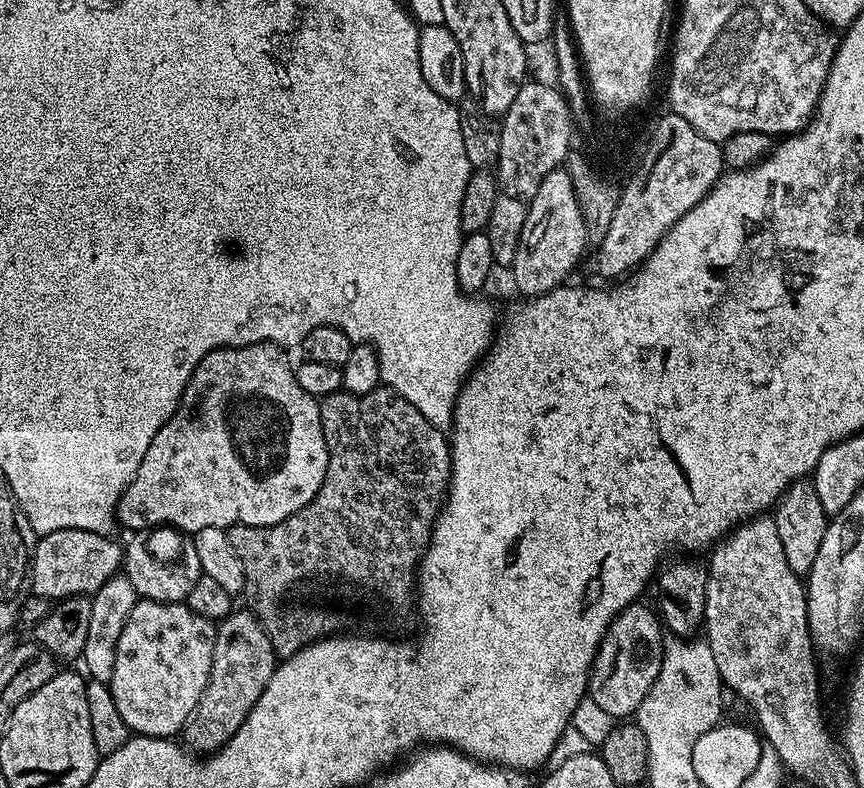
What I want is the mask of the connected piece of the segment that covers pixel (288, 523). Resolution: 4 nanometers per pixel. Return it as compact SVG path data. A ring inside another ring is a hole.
M381 386L370 390L370 394L350 394L346 391L331 392L319 401L322 418L322 434L328 443L328 471L334 477L340 476L340 512L332 512L332 480L324 479L318 494L302 510L290 514L282 522L274 526L246 526L236 524L227 529L230 546L234 546L234 554L242 558L242 574L244 575L243 599L248 599L247 607L262 622L270 642L274 646L277 657L293 656L298 650L305 648L316 640L325 640L328 636L341 634L360 634L371 622L372 616L404 616L414 608L414 589L418 584L420 559L428 548L432 537L432 528L436 525L436 515L443 508L449 493L448 484L452 480L452 450L450 440L441 429L436 428L418 410L418 406L410 406L402 394L394 389Z

